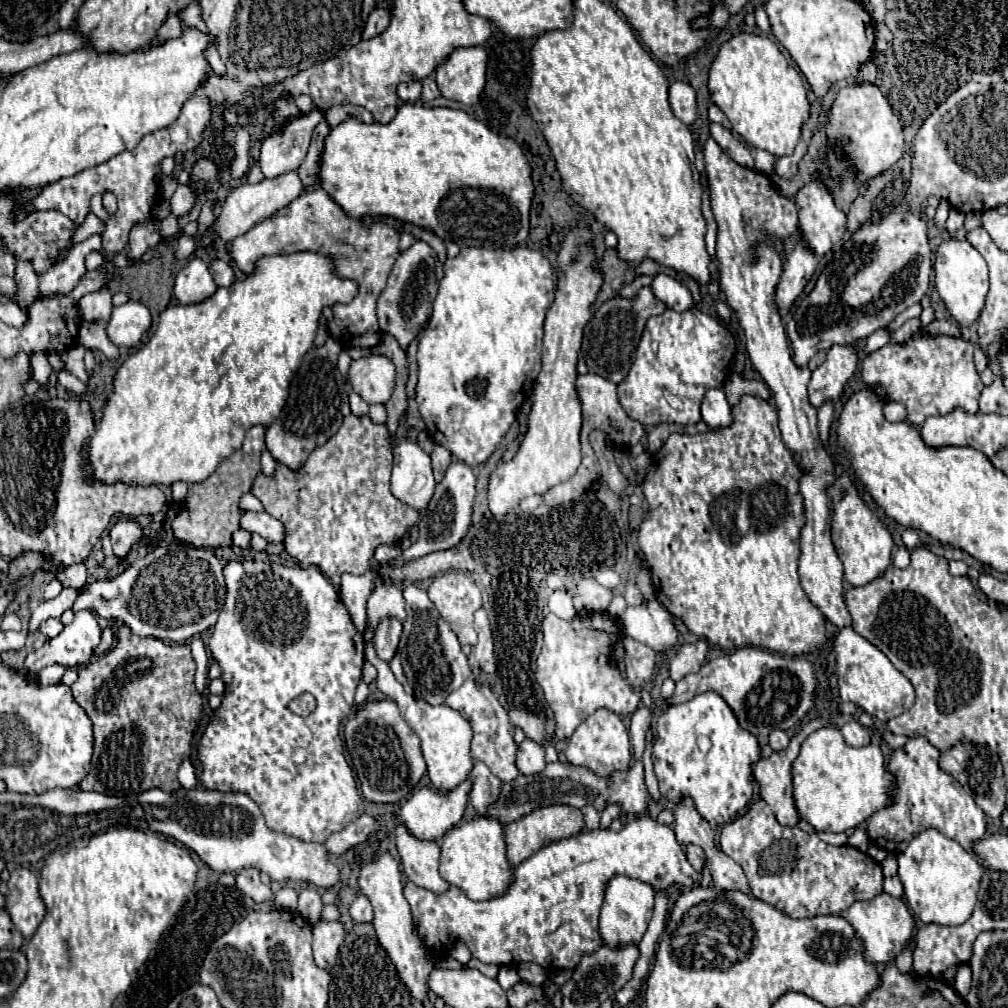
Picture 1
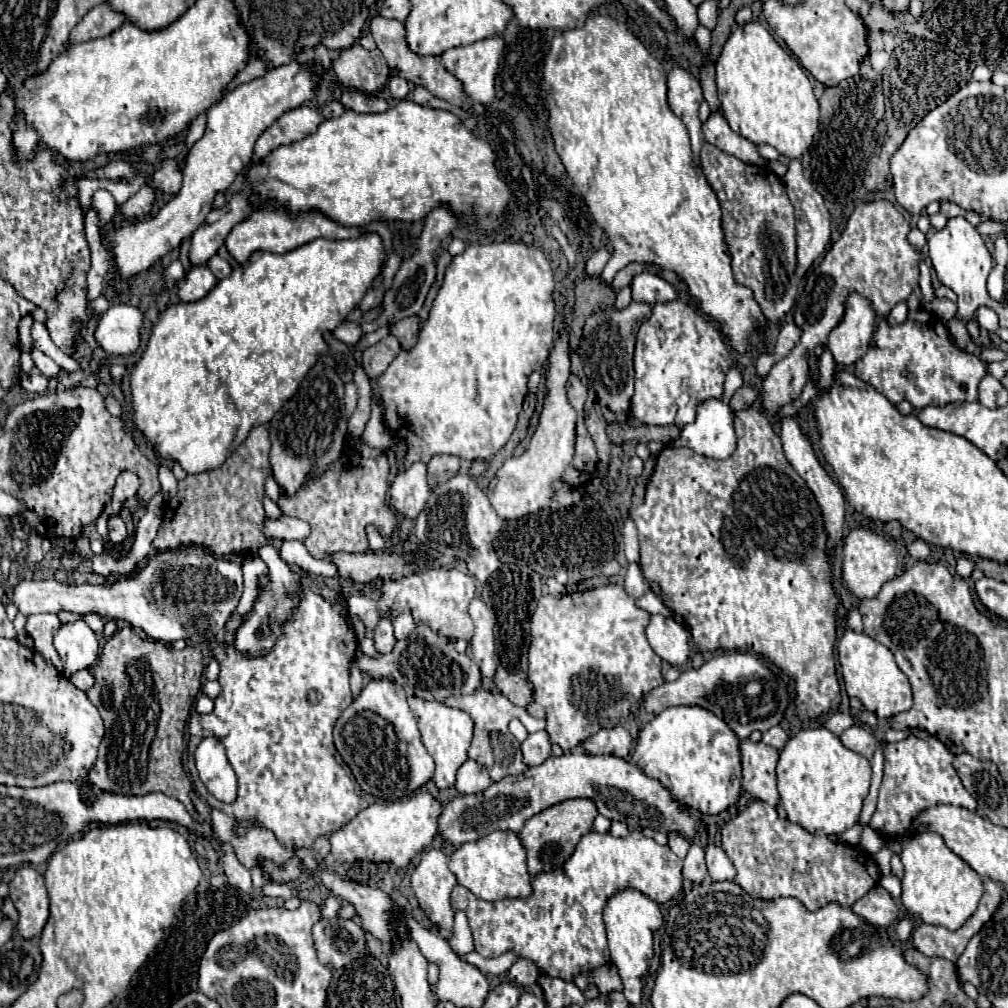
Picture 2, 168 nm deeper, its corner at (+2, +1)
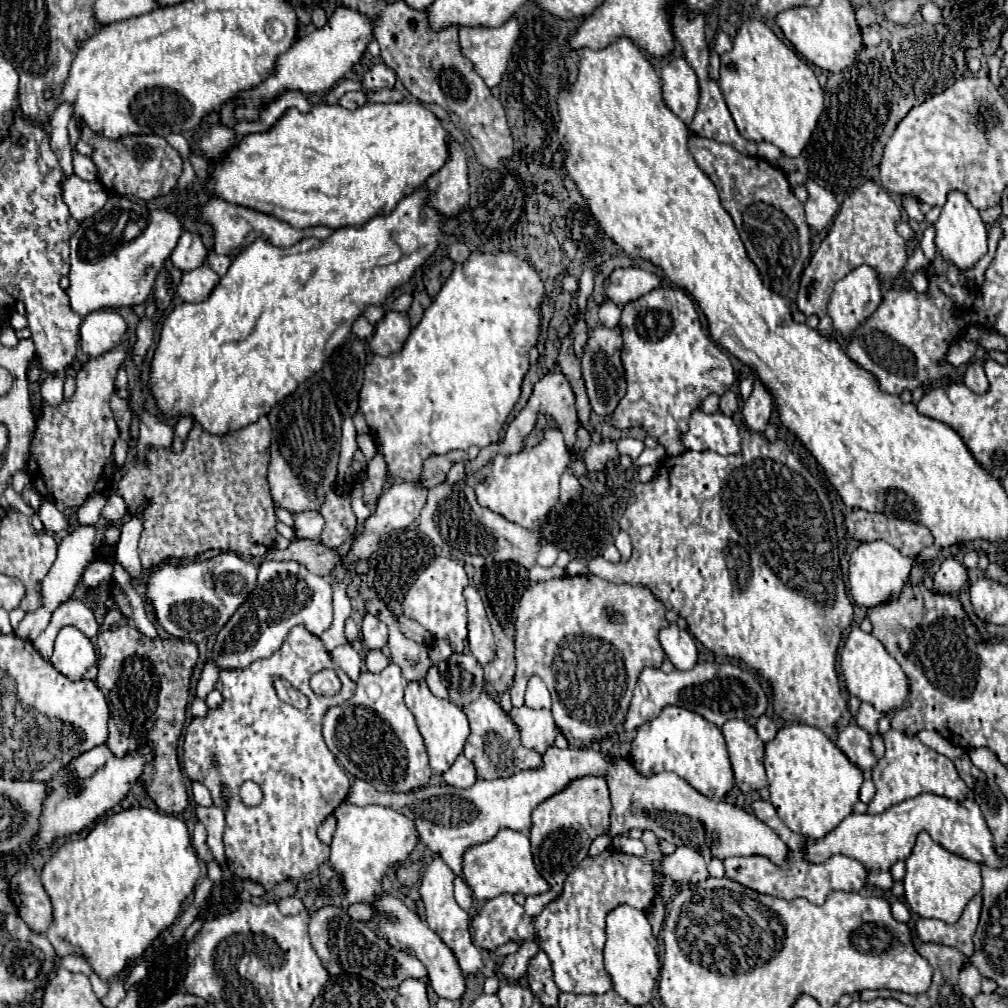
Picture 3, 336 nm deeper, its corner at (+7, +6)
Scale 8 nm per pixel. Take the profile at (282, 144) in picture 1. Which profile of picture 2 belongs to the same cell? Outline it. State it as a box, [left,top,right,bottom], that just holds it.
[255,104,321,158]

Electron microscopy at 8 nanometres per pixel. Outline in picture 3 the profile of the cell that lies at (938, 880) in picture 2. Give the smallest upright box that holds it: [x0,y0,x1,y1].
[902,831,982,923]

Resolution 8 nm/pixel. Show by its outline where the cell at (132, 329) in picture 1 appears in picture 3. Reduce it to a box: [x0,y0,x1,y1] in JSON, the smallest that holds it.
[80,309,126,357]

